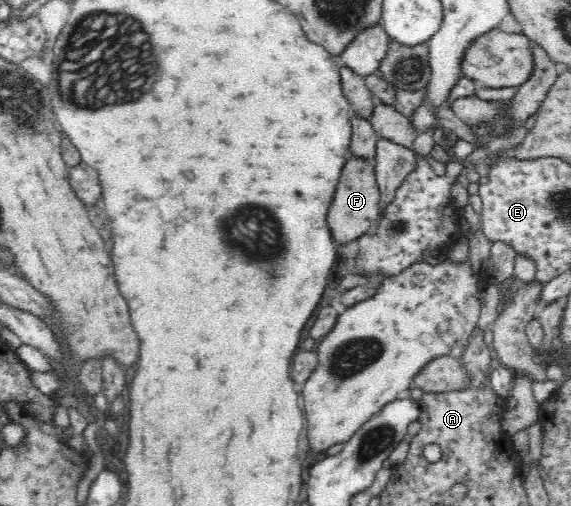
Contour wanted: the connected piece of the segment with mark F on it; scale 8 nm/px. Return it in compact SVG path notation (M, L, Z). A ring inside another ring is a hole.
M349 153L349 158L344 160L343 172L337 182L337 188L333 193L331 208L327 214L329 228L333 232L333 238L337 244L347 244L359 238L372 228L380 214L380 187L376 179L376 167L374 163L359 157L359 155Z

